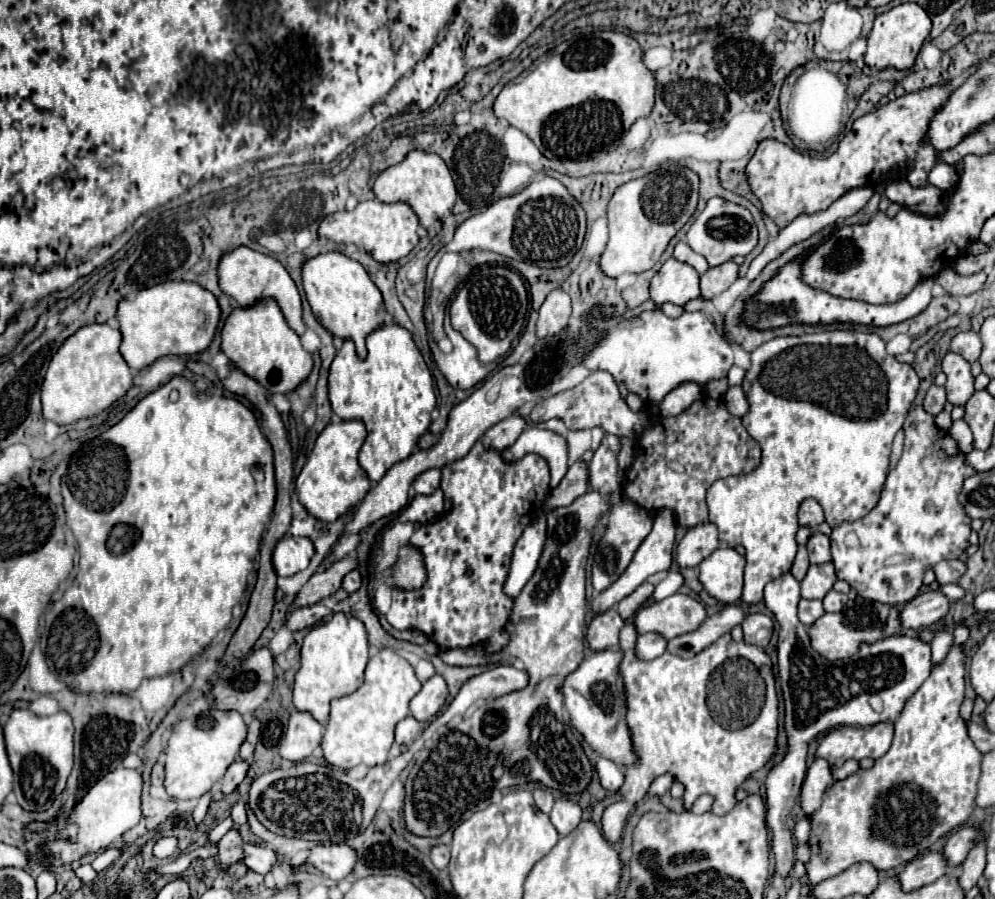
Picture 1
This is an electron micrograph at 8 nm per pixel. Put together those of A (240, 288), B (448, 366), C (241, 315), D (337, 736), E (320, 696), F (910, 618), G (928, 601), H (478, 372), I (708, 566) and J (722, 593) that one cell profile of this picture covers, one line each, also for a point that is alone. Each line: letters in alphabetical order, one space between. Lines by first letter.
A
B H
C
D
E
F G
I J

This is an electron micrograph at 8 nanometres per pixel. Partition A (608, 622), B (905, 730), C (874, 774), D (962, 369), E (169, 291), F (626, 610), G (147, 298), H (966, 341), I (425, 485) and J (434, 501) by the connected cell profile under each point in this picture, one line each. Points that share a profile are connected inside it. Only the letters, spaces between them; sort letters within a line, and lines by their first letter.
A
B C
D
E G
F
H
I
J

